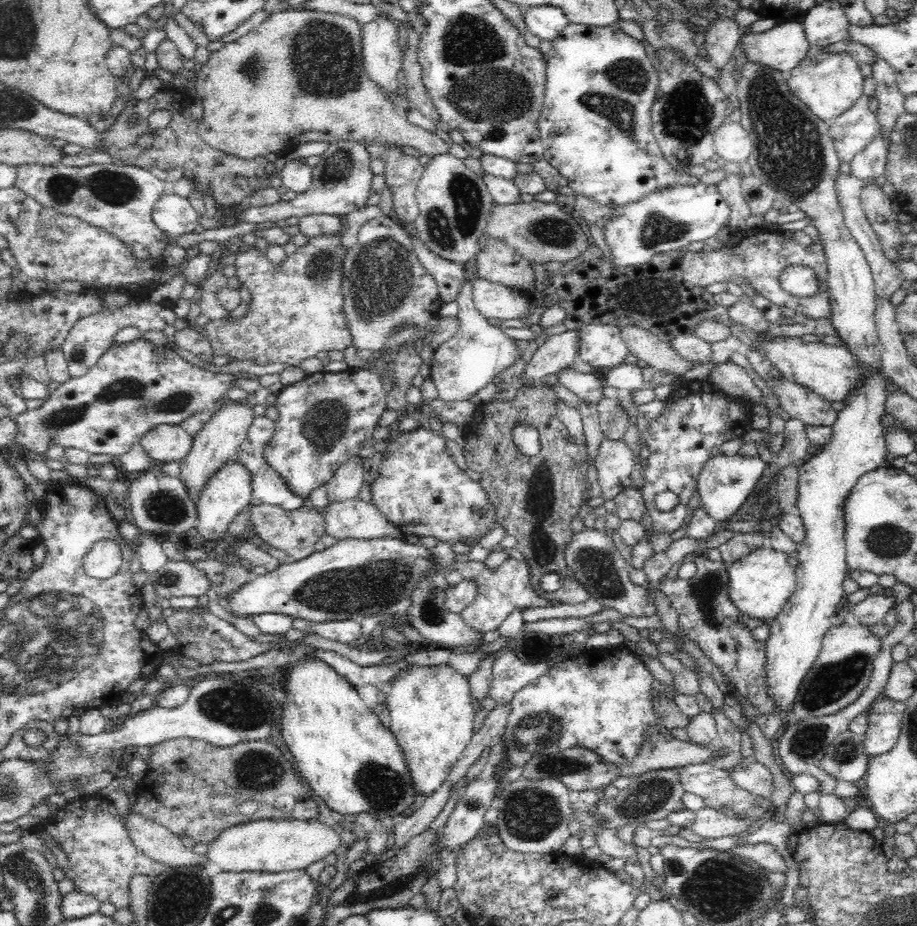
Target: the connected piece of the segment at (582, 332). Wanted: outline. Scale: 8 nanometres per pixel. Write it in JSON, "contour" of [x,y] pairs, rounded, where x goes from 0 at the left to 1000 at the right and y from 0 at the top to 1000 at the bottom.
{"contour":[[[632,350],[629,390],[638,391],[647,397],[670,398],[677,395],[686,379],[677,362],[675,352],[664,350]]]}

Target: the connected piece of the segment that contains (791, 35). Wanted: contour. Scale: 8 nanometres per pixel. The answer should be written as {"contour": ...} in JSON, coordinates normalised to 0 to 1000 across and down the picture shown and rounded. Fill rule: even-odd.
{"contour":[[[807,8],[807,10],[802,13],[802,18],[802,23],[806,27],[805,31],[808,35],[806,44],[809,46],[809,55],[814,55],[815,65],[829,68],[844,76],[853,77],[855,80],[860,80],[860,78],[870,71],[872,66],[883,57],[883,44],[878,38],[877,28],[874,24],[868,24],[865,21],[845,27],[844,30],[834,35],[824,36],[820,28],[829,22],[830,18],[822,14],[822,12]]]}

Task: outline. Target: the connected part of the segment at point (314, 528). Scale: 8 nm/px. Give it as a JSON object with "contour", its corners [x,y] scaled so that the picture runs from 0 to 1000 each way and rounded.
{"contour":[[[294,544],[277,545],[273,550],[272,562],[284,584],[288,583],[292,590],[310,594],[320,606],[329,605],[345,596],[345,585],[354,576],[354,557],[347,550],[332,545],[325,551],[309,551]]]}

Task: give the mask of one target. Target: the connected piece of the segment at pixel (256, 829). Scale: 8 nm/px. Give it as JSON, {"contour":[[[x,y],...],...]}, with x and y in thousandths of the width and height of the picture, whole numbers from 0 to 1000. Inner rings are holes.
{"contour":[[[347,884],[340,886],[277,886],[260,890],[242,898],[233,909],[227,913],[226,927],[236,932],[242,942],[303,942],[329,941],[339,933],[353,928],[368,918],[372,911],[372,904],[358,891]]]}

